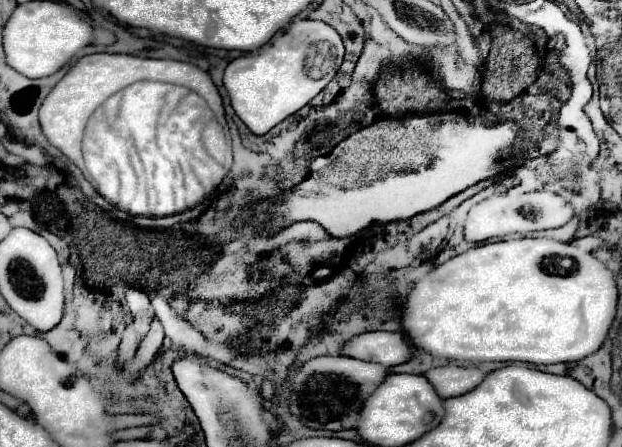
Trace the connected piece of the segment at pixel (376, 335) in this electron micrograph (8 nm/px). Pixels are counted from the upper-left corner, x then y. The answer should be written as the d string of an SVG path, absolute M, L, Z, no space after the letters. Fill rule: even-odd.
M371 331L361 333L349 339L341 349L341 355L381 363L385 367L393 367L405 363L411 355L411 345L403 333L387 333L387 331Z

